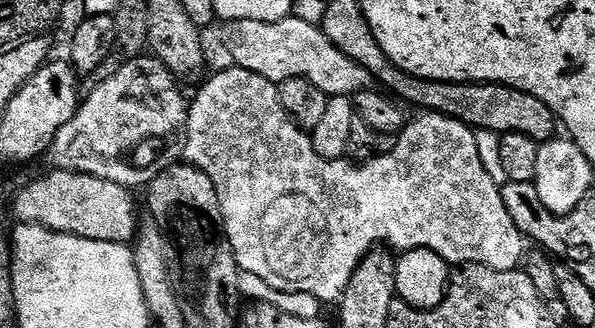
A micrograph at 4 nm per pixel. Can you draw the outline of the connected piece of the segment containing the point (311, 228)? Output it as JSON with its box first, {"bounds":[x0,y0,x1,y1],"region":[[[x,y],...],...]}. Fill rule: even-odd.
{"bounds":[183,16,526,303],"region":[[[289,16],[274,23],[262,23],[254,19],[242,19],[241,21],[229,21],[224,28],[224,49],[232,56],[232,61],[241,67],[230,67],[212,76],[197,93],[188,111],[187,119],[184,119],[184,157],[183,160],[189,165],[198,167],[214,183],[214,191],[218,191],[218,203],[224,220],[224,235],[227,237],[230,247],[234,251],[234,259],[241,273],[258,275],[258,279],[266,279],[270,287],[287,293],[301,293],[302,295],[314,295],[322,303],[339,302],[340,297],[346,291],[346,283],[350,283],[350,275],[358,267],[360,260],[377,247],[387,247],[392,251],[403,251],[406,249],[429,249],[442,259],[446,259],[449,266],[459,267],[462,265],[485,265],[494,267],[498,271],[510,271],[521,264],[526,252],[525,238],[520,236],[518,227],[514,227],[514,220],[510,219],[505,204],[502,203],[500,186],[486,175],[486,167],[482,167],[482,159],[478,159],[478,143],[476,134],[469,126],[463,125],[461,121],[442,113],[421,112],[407,122],[400,130],[397,139],[397,147],[394,151],[380,156],[375,156],[371,161],[353,163],[347,159],[338,161],[327,161],[324,156],[314,151],[311,136],[300,129],[292,121],[292,116],[282,106],[280,88],[277,83],[286,79],[301,77],[312,81],[314,87],[322,87],[333,97],[347,97],[355,95],[361,89],[373,88],[374,82],[370,71],[366,67],[358,67],[354,59],[342,55],[330,39],[326,39],[323,28],[302,23],[302,19]]]}

